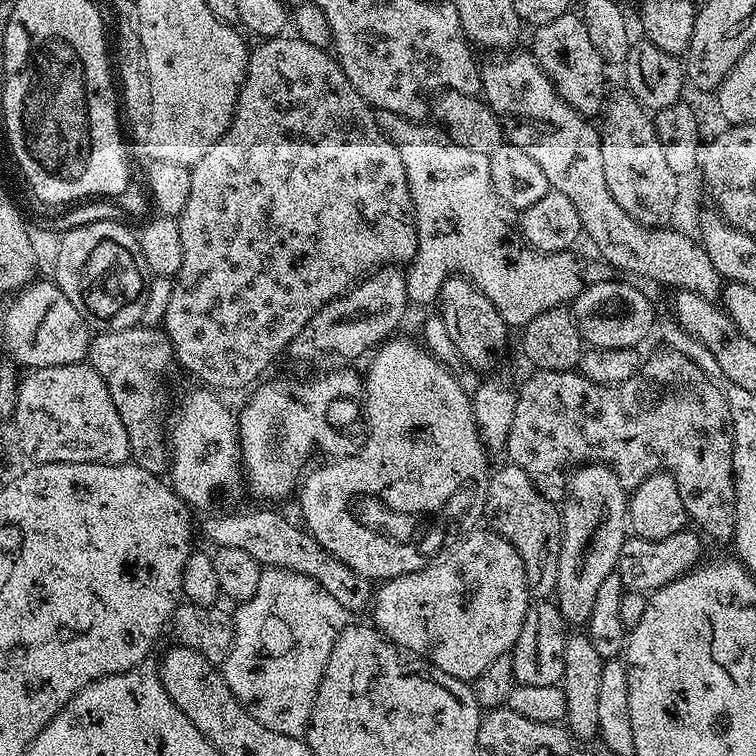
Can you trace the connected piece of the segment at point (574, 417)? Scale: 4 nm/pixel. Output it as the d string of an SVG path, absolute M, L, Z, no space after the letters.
M671 350L659 351L654 353L649 360L647 357L641 363L640 369L630 378L626 378L626 382L611 386L592 384L576 370L571 372L529 371L529 376L521 384L518 384L516 405L514 406L514 422L510 422L510 438L506 449L507 459L511 463L517 464L522 470L522 474L526 474L526 478L530 478L530 482L538 490L538 494L542 494L542 498L553 502L563 501L570 479L569 472L581 464L606 465L610 470L614 470L614 474L620 479L626 490L637 488L647 476L652 476L655 472L666 471L672 475L674 482L678 482L678 494L682 494L682 506L686 506L689 521L693 525L697 524L695 527L705 537L708 535L712 540L731 541L734 534L734 522L736 521L736 491L732 481L732 415L730 414L725 389L723 387L719 388L721 385L717 381L711 380L699 366L690 362L690 358L686 358L686 354L678 354Z

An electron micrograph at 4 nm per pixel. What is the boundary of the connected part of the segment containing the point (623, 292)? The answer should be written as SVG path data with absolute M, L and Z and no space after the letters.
M623 279L620 280L600 280L597 284L589 283L576 295L576 299L571 301L570 311L585 345L594 348L636 348L647 338L648 332L650 336L653 331L653 301L649 300L646 294L637 290L634 285L625 282Z

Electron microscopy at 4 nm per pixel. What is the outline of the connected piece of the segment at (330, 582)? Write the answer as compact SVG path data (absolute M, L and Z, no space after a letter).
M260 506L257 512L240 512L237 516L208 516L204 520L204 536L216 548L225 548L226 546L238 546L238 550L246 550L246 554L250 554L250 558L257 560L264 568L288 568L292 572L301 572L310 578L314 578L314 582L318 582L318 586L322 586L322 590L326 590L326 594L331 594L334 602L339 602L349 614L356 614L369 607L374 599L374 584L367 576L359 576L354 570L350 570L350 566L346 566L346 562L342 562L338 558L334 558L334 554L330 554L317 542L313 540L311 534L303 527L291 524L290 521L284 520L284 516L280 512L271 512L271 507Z

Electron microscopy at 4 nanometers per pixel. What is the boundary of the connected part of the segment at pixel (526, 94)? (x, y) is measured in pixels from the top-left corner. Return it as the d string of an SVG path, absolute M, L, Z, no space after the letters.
M516 50L509 60L501 64L484 64L480 73L483 99L492 107L494 114L504 127L507 143L518 146L538 162L538 166L546 173L546 182L551 191L566 194L570 202L574 202L574 210L578 210L580 227L583 235L600 251L600 256L612 268L617 268L620 274L638 274L642 278L650 278L654 283L667 286L672 290L696 292L706 300L715 301L722 292L722 281L718 270L714 270L714 262L710 262L710 254L695 239L692 240L684 232L675 232L672 226L649 226L640 224L610 194L602 174L602 146L600 145L599 127L589 117L583 116L571 108L556 93L556 87L550 78L538 66L531 51Z

